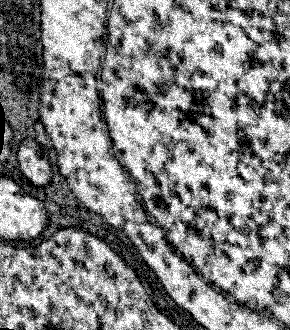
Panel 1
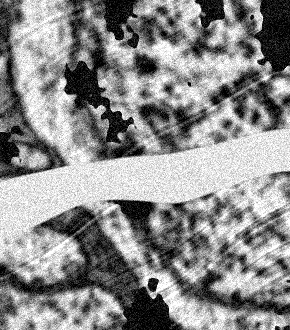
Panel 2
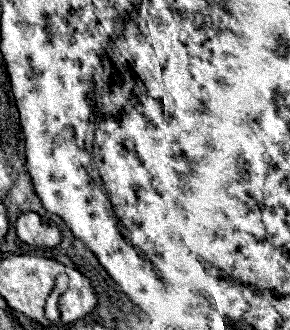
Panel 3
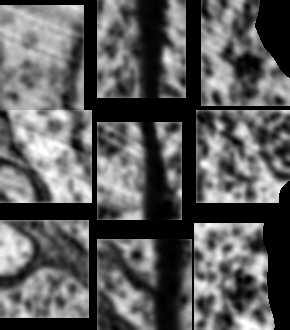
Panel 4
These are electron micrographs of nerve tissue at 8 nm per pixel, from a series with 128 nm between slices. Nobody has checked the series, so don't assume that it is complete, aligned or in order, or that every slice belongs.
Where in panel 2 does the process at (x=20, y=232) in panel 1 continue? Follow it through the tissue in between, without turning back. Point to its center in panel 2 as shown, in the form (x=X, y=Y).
(x=42, y=258)

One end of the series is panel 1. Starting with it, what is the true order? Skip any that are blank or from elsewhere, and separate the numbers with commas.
1, 4, 2, 3

